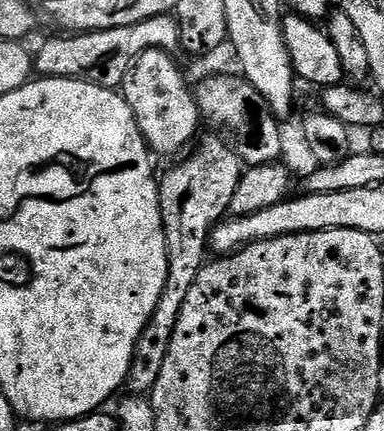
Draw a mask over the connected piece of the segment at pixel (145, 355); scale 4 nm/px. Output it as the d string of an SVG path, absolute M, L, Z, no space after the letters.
M207 143L203 151L192 150L190 152L192 155L180 167L169 168L164 175L162 172L159 179L159 208L165 229L169 273L165 281L165 289L161 293L161 301L157 301L157 309L153 309L153 317L149 317L149 323L141 333L133 353L133 361L129 365L125 387L132 395L146 396L153 389L153 385L157 385L161 365L165 365L165 353L169 353L169 341L173 341L173 329L177 329L177 317L181 317L181 305L185 305L185 297L189 297L189 289L193 289L193 281L197 281L197 273L208 262L211 231L215 228L215 224L230 212L233 193L243 180L245 170L243 160L233 149L223 151L224 144L219 143Z

